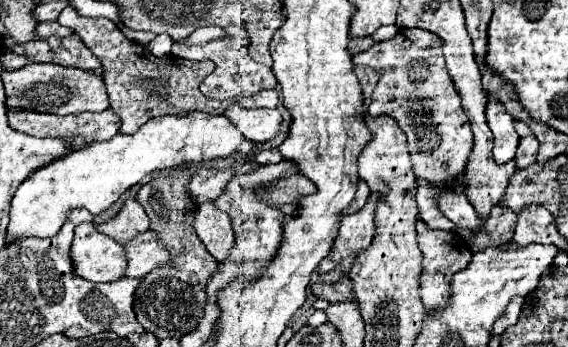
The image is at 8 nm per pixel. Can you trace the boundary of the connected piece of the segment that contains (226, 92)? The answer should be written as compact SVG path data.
M225 36L219 40L211 40L207 44L197 44L197 46L189 46L185 42L175 42L171 48L171 54L179 56L179 58L209 58L215 62L217 68L201 84L201 92L211 100L239 100L243 96L259 94L263 90L273 90L277 86L273 70L267 66L261 66L249 58L245 38Z

